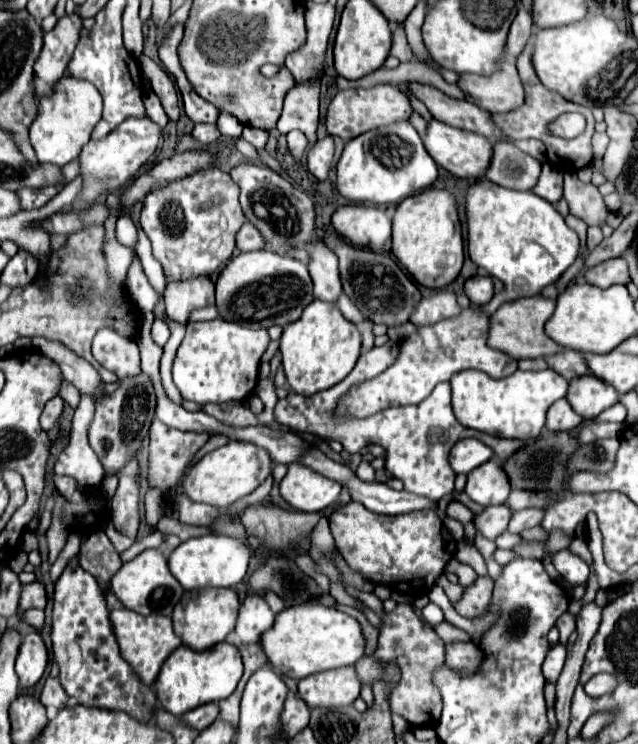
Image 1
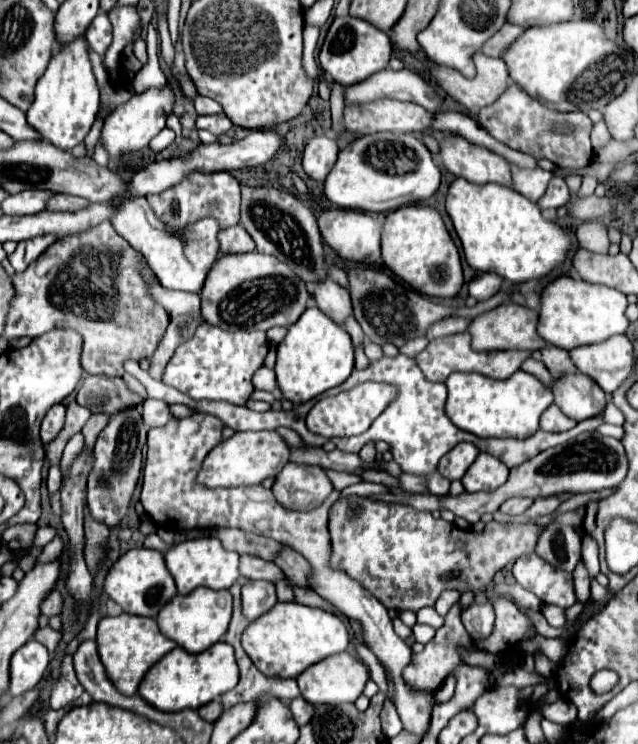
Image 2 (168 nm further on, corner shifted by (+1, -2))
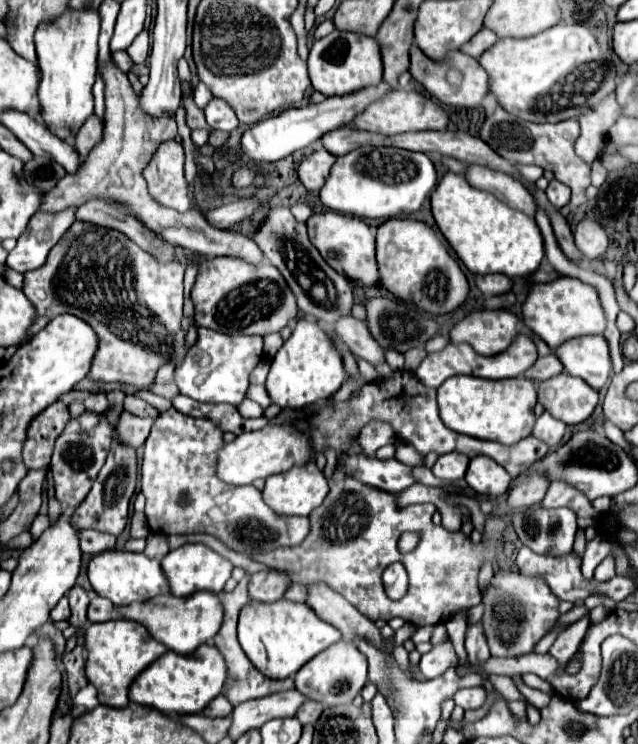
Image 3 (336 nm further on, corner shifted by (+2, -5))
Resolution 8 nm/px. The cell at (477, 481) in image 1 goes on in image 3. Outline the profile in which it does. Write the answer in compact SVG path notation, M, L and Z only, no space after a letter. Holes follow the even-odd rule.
M478 455L470 461L466 471L466 481L476 493L500 493L504 495L510 487L512 477L508 471L486 455Z

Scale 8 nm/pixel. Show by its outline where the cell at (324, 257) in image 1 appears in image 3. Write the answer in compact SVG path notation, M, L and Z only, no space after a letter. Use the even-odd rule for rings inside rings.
M350 315L340 317L338 323L334 325L334 331L348 345L348 349L356 357L360 357L360 359L364 359L364 361L368 361L372 365L380 365L380 363L386 361L384 359L386 351L380 349L376 339L372 339L372 335L368 333L368 327L362 321L358 321L358 319L350 317Z

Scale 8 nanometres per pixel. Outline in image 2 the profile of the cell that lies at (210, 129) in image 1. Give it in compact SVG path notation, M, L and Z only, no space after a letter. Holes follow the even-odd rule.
M215 114L215 116L197 116L195 126L197 126L197 130L209 130L215 136L221 136L231 130L233 122L225 114Z

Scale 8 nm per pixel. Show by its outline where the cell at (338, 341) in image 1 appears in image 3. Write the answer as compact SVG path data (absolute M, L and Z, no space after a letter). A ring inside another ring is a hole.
M300 319L290 339L276 353L266 379L266 391L280 409L304 409L334 395L346 379L340 353L334 349L328 333L314 319Z

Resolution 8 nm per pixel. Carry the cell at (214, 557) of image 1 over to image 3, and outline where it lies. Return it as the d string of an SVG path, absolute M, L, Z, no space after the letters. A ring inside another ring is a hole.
M186 543L178 549L172 549L164 559L162 559L162 571L168 579L168 587L170 593L176 597L188 597L196 591L212 591L212 593L220 593L226 585L226 581L230 579L232 573L232 563L218 555L216 551L212 551L210 547L202 545L202 543Z

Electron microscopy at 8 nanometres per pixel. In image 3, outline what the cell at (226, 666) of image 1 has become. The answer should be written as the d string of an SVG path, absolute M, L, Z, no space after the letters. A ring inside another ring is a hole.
M200 645L190 655L178 655L174 651L166 651L160 655L136 681L132 681L132 689L128 693L130 701L156 707L168 715L186 715L186 713L202 713L204 707L220 695L220 689L226 679L226 663L220 651L214 645Z

